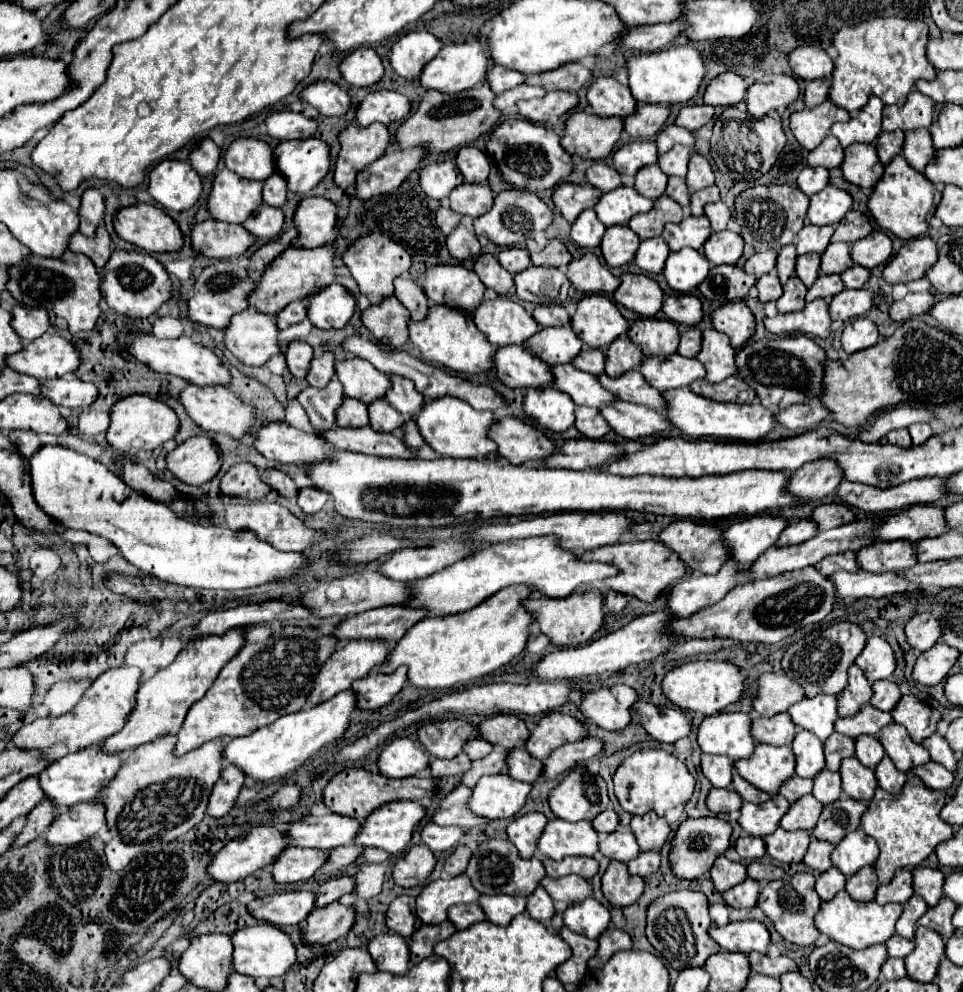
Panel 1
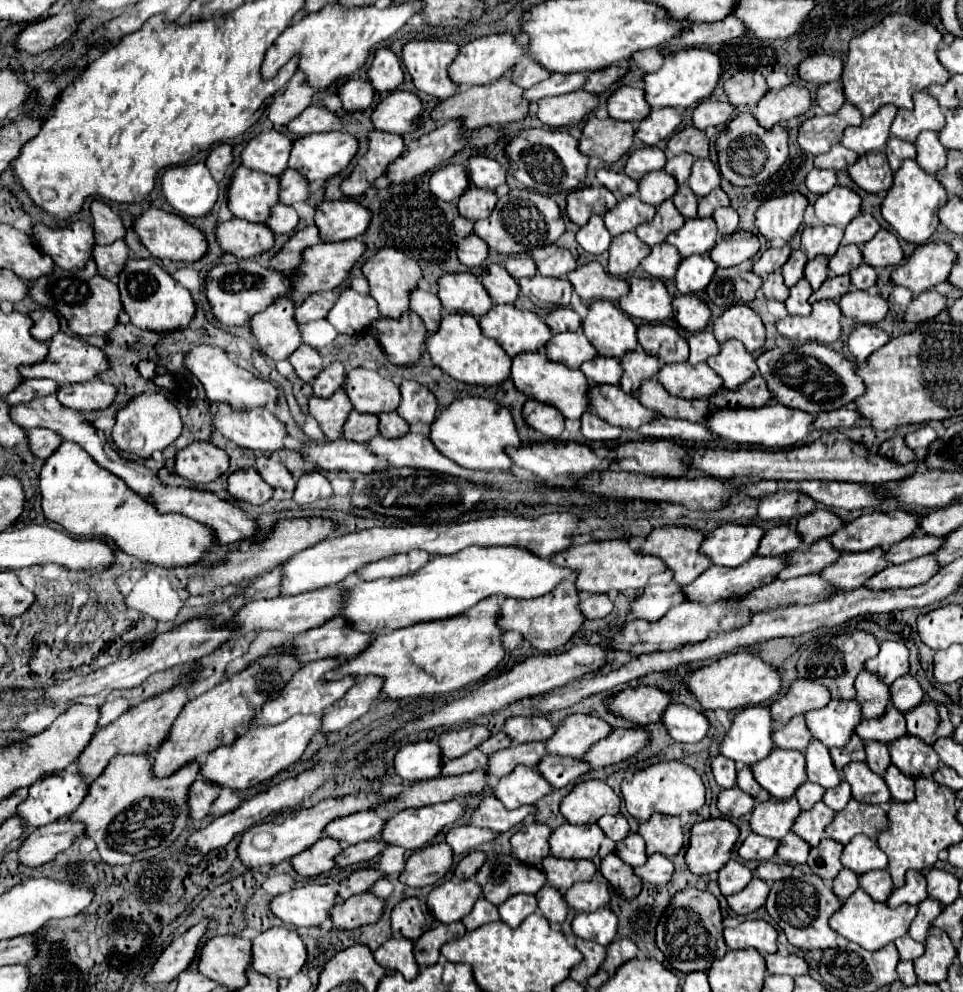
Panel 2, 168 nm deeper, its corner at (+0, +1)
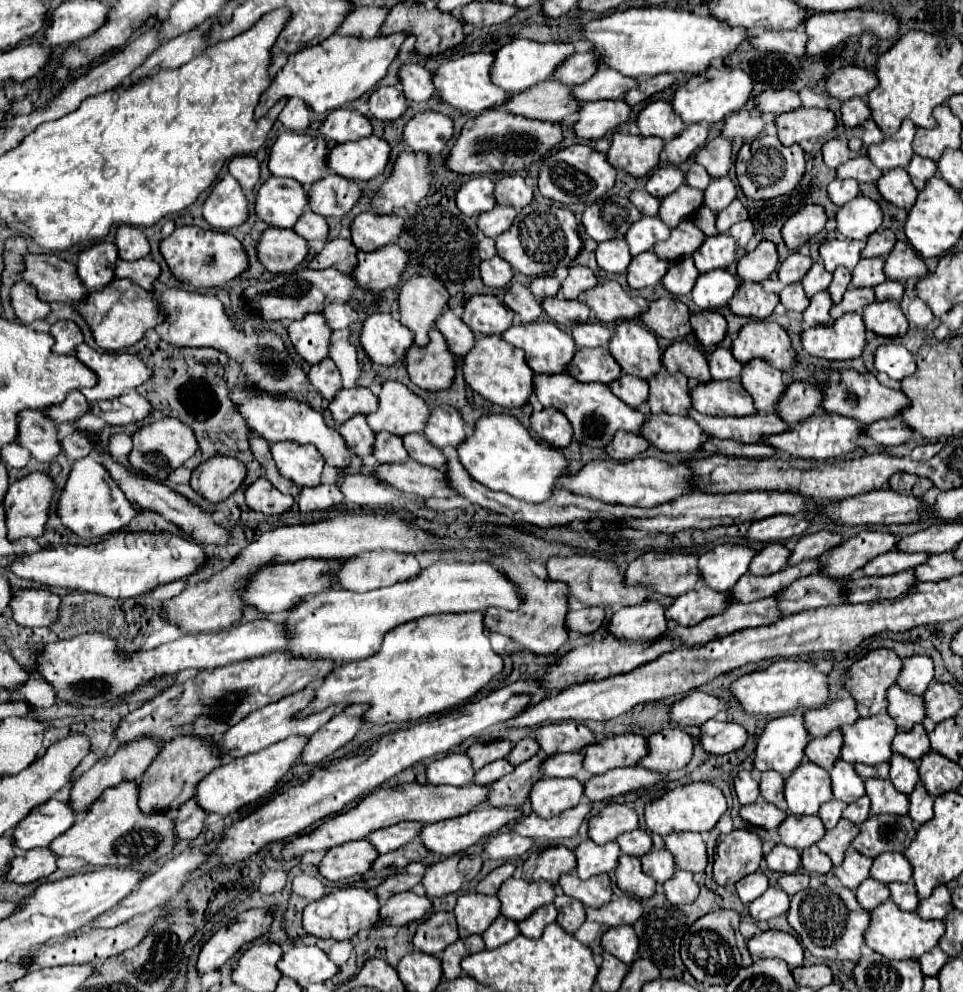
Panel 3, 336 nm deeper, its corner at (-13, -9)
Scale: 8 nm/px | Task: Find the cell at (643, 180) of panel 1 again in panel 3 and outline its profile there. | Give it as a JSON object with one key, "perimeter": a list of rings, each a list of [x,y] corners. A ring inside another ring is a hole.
{"perimeter":[[[679,186],[673,194],[667,194],[661,198],[661,208],[659,208],[659,218],[675,228],[683,218],[689,218],[697,210],[697,206],[703,204],[703,192],[691,186]]]}

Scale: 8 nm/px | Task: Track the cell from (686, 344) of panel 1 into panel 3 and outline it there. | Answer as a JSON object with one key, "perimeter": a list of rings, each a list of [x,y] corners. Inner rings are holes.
{"perimeter":[[[715,348],[709,354],[709,370],[713,380],[739,380],[741,362],[737,362],[727,348]]]}

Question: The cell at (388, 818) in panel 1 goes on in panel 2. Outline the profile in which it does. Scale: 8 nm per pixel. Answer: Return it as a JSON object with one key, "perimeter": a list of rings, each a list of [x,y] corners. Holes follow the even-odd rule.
{"perimeter":[[[444,802],[424,808],[402,810],[386,822],[382,840],[402,846],[406,850],[420,850],[436,834],[440,834],[444,826],[462,818],[464,812],[466,806],[460,802]]]}

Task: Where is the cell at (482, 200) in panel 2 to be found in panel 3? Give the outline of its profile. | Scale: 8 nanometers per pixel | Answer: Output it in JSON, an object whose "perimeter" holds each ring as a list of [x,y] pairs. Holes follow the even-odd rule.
{"perimeter":[[[495,206],[493,210],[489,212],[481,212],[477,216],[477,226],[479,230],[485,234],[485,236],[491,236],[491,238],[497,238],[501,232],[505,232],[513,218],[515,218],[515,208],[507,208],[507,206]]]}

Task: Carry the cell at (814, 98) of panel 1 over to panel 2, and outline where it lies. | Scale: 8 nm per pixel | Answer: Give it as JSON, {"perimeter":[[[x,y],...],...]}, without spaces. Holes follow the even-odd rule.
{"perimeter":[[[840,82],[822,84],[816,92],[816,104],[822,108],[824,114],[838,112],[844,102],[846,102],[846,96],[844,96],[844,86]]]}

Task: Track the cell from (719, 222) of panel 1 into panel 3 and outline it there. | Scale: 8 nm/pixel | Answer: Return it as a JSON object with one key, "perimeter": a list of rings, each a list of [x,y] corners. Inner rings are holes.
{"perimeter":[[[749,220],[737,222],[737,224],[729,230],[729,234],[735,238],[735,242],[737,242],[741,248],[745,248],[745,246],[751,242],[751,238],[753,238],[753,224],[751,224]]]}

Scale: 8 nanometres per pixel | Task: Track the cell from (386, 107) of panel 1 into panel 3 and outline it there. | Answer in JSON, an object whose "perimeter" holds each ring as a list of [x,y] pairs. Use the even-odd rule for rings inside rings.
{"perimeter":[[[419,110],[403,128],[403,140],[413,152],[437,154],[453,136],[453,122],[433,110]]]}

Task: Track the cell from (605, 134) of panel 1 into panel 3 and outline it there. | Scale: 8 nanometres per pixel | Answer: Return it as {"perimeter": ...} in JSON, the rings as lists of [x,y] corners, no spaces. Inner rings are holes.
{"perimeter":[[[613,132],[611,148],[607,150],[607,160],[615,170],[625,170],[627,174],[639,178],[657,168],[661,146],[663,140],[655,136]]]}

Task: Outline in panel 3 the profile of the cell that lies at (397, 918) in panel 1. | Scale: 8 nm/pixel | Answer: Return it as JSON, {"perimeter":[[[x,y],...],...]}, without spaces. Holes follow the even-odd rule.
{"perimeter":[[[433,912],[425,918],[413,936],[413,946],[425,954],[437,956],[445,946],[457,940],[457,924],[451,912]]]}

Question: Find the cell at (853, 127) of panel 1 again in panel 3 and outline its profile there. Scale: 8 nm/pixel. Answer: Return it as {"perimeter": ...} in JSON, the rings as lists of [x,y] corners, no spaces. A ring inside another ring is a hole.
{"perimeter":[[[903,120],[901,128],[895,134],[885,136],[875,146],[869,146],[869,150],[867,150],[869,160],[883,172],[897,168],[897,166],[907,168],[909,160],[913,156],[911,140],[915,136],[915,130],[917,130],[917,126],[911,120]]]}

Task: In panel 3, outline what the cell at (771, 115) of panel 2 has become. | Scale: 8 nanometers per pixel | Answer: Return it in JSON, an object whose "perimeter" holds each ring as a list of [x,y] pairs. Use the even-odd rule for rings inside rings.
{"perimeter":[[[797,108],[775,118],[777,136],[783,146],[809,138],[823,138],[835,128],[835,114],[823,108]]]}

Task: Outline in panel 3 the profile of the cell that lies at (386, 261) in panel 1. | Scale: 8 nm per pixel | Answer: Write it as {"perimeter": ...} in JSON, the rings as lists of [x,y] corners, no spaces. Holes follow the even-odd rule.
{"perimeter":[[[411,276],[399,286],[399,314],[401,324],[415,334],[415,344],[429,342],[427,332],[435,326],[437,316],[449,300],[449,292],[431,276]]]}

